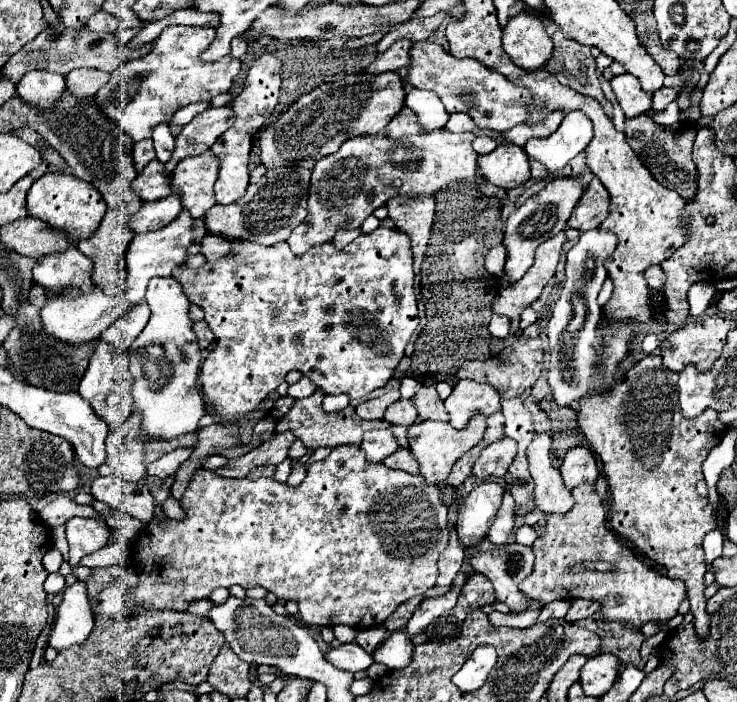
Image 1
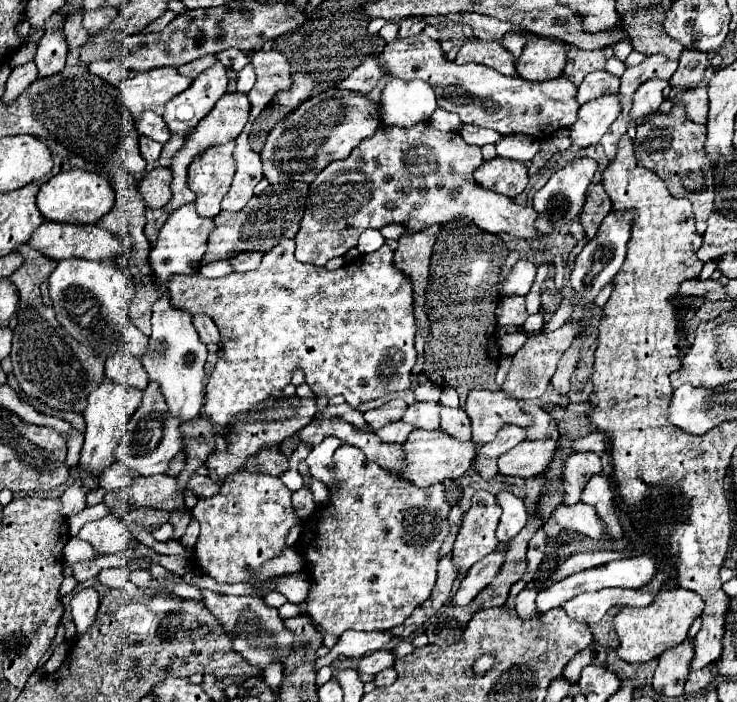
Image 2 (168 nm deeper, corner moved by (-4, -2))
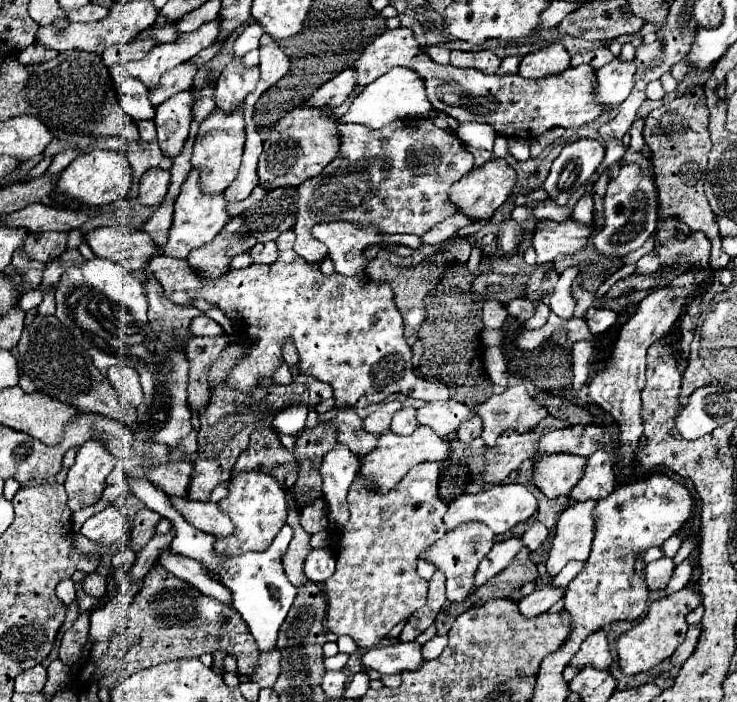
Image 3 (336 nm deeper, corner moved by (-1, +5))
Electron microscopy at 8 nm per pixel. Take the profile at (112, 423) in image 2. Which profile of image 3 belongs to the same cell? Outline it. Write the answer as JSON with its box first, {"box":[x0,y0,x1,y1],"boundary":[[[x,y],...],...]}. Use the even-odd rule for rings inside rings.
{"box":[64,440,114,512],"boundary":[[[88,440],[80,446],[76,464],[68,470],[64,482],[68,494],[68,508],[72,512],[96,504],[106,488],[106,476],[114,468],[114,458],[110,450],[98,442]]]}

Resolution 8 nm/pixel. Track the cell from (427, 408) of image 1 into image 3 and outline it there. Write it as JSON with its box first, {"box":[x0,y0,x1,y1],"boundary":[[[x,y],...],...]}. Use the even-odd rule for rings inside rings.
{"box":[456,416,482,442],"boundary":[[[474,416],[472,420],[468,420],[466,424],[462,424],[456,432],[456,438],[462,442],[472,442],[474,438],[478,438],[482,434],[482,420],[480,416]]]}

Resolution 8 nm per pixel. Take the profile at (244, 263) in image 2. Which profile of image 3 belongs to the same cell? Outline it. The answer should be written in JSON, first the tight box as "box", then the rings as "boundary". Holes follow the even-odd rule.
{"box":[252,242,278,264],"boundary":[[[264,242],[264,244],[256,244],[252,248],[252,258],[254,262],[260,264],[272,264],[278,260],[278,246],[276,242]]]}

